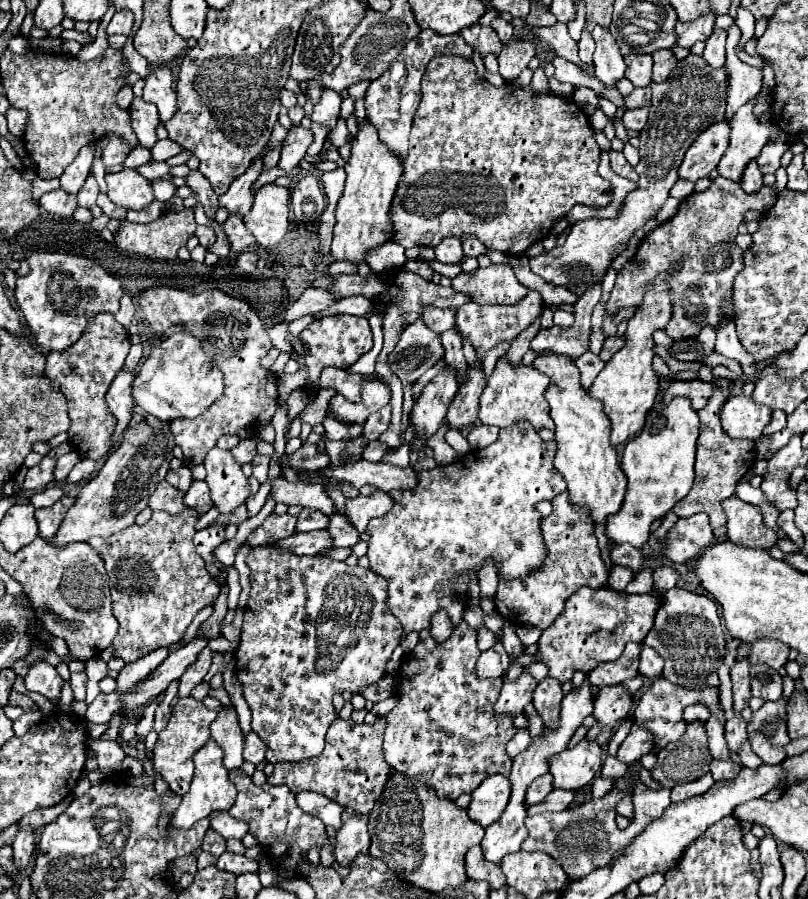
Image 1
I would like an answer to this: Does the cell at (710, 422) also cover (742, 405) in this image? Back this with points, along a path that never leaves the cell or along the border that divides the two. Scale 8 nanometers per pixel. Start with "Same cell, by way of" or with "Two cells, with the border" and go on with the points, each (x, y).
Two cells, with the border (731, 398), (721, 409), (721, 423), (724, 430), (730, 438), (755, 441)

